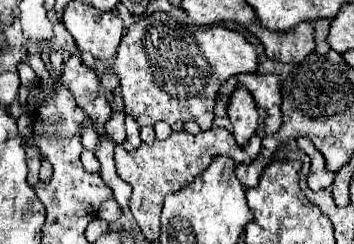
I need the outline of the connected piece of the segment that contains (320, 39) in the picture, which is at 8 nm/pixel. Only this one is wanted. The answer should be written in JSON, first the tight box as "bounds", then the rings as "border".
{"bounds":[313,20,331,54],"border":[[[315,20],[313,22],[313,28],[315,28],[315,52],[317,54],[325,54],[329,52],[329,44],[327,44],[327,32],[329,32],[329,26],[331,26],[331,20]]]}

